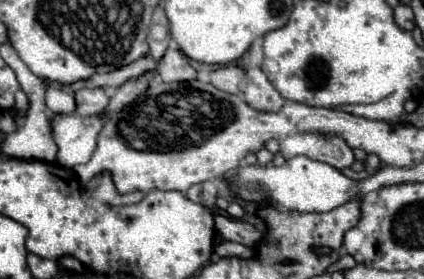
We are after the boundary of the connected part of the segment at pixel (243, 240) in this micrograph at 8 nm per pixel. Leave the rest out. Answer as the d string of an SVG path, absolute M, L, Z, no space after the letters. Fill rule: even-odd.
M215 215L215 229L225 241L235 241L241 245L255 245L263 239L263 233L257 231L253 225L241 221L241 219L231 219L227 215Z

